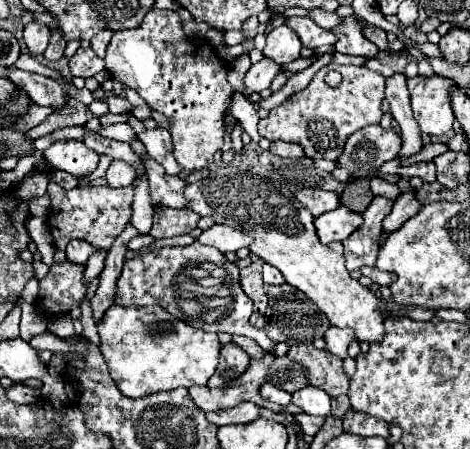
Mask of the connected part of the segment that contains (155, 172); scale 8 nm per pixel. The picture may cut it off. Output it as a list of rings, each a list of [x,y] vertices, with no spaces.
[[[135,141],[133,145],[133,151],[139,155],[139,157],[145,157],[145,165],[147,165],[147,179],[149,179],[149,191],[151,191],[151,199],[153,203],[161,203],[165,207],[173,207],[173,209],[185,209],[187,207],[187,199],[183,195],[185,191],[185,181],[181,181],[179,177],[173,177],[173,175],[167,175],[163,171],[163,167],[159,163],[155,163],[141,141]]]

